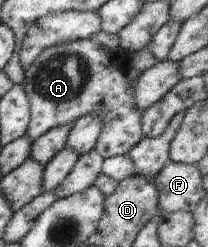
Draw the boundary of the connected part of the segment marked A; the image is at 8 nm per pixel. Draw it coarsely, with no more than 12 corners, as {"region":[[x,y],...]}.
{"region":[[119,34],[41,52],[24,69],[25,137],[97,114],[95,149],[143,138]]}

